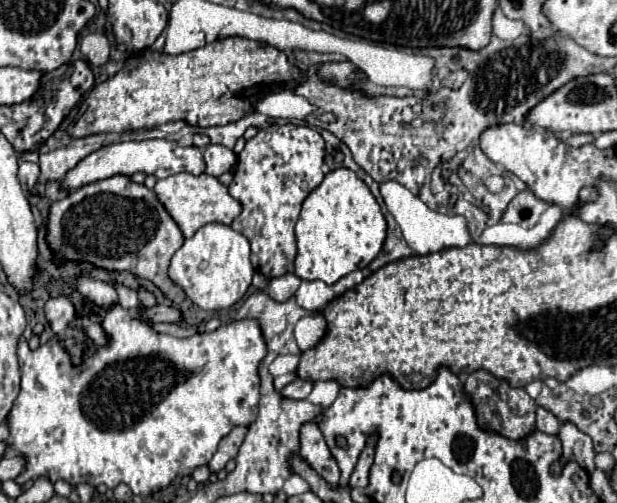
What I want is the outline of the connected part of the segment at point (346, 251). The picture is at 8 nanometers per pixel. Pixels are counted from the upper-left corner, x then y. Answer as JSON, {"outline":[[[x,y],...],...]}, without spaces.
{"outline":[[[336,168],[302,202],[296,238],[298,256],[294,274],[302,280],[336,284],[346,274],[366,268],[378,256],[386,238],[386,220],[368,186],[352,170]]]}

